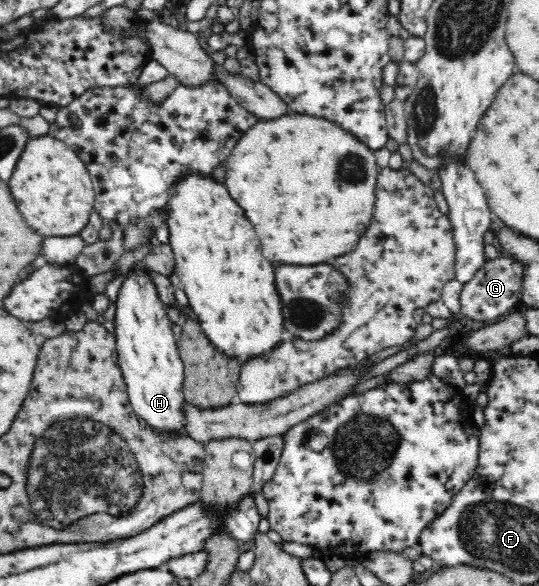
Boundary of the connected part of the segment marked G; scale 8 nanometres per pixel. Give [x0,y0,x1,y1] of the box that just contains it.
[457,254,522,326]

